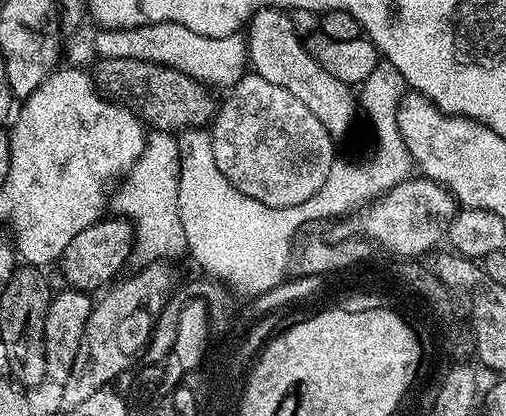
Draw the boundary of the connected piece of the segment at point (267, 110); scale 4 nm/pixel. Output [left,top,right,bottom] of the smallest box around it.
[210,71,334,205]

